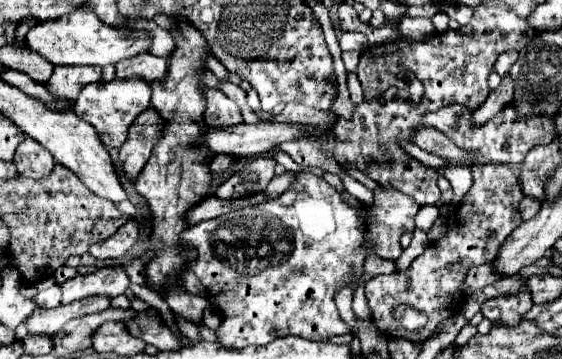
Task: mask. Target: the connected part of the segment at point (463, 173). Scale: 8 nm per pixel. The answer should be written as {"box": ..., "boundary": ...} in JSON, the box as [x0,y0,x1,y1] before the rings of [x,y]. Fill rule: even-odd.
{"box":[435,161,473,203],"boundary":[[[447,161],[443,167],[435,167],[435,171],[453,185],[453,195],[455,195],[453,203],[459,203],[465,197],[465,193],[471,189],[473,179],[471,179],[471,171],[467,165]]]}

